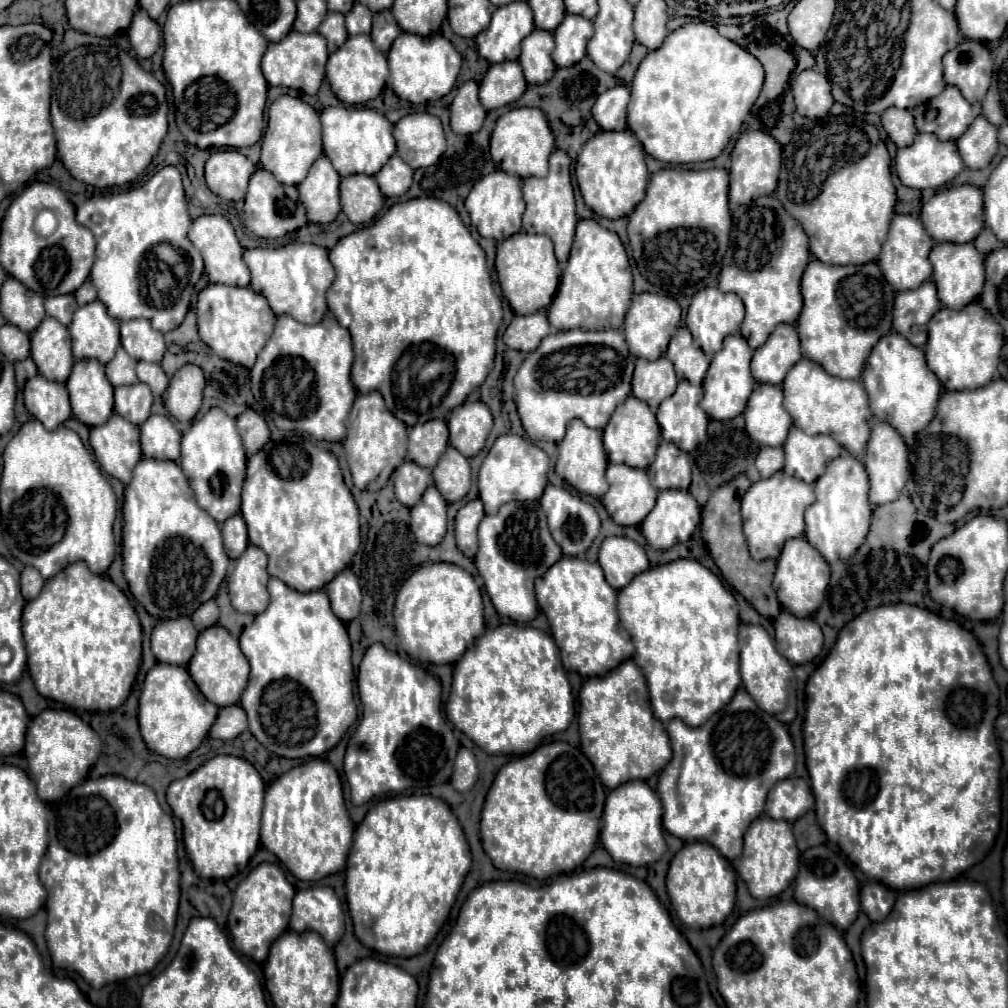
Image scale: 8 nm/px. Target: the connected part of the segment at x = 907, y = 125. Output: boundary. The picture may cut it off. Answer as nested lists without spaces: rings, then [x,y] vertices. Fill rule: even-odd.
[[[888,108],[888,110],[884,110],[884,114],[880,118],[882,118],[884,132],[898,148],[912,144],[912,140],[916,136],[916,126],[914,126],[914,116],[910,110]]]

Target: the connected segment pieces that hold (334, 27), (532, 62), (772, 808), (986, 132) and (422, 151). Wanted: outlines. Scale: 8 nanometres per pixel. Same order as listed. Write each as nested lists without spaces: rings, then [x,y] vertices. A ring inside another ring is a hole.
[[[328,12],[318,32],[328,40],[328,50],[336,52],[336,48],[340,48],[340,44],[344,44],[344,40],[348,38],[348,32],[344,28],[344,14]]]
[[[532,30],[532,34],[524,38],[518,62],[524,68],[524,78],[528,80],[528,84],[546,84],[554,76],[556,64],[552,64],[550,58],[552,48],[552,32]]]
[[[790,776],[774,784],[768,792],[766,814],[776,820],[794,822],[814,806],[814,796],[804,778]]]
[[[976,116],[968,130],[956,140],[956,146],[968,168],[986,168],[998,152],[998,128],[984,116]]]
[[[424,112],[408,114],[394,126],[396,154],[410,168],[426,168],[438,162],[446,150],[446,136],[436,116]]]

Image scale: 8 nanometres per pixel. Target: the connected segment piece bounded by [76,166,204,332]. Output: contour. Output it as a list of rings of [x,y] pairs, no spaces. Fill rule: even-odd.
[[[166,166],[156,172],[146,184],[128,192],[90,198],[76,210],[76,220],[90,228],[96,238],[96,260],[90,272],[90,280],[98,290],[98,300],[108,308],[108,314],[118,320],[146,318],[158,332],[170,332],[184,320],[194,284],[202,276],[202,256],[188,240],[188,228],[192,218],[188,216],[186,196],[182,188],[180,172],[174,166]],[[156,244],[170,244],[190,260],[188,286],[178,294],[178,300],[168,298],[166,292],[140,292],[140,260]]]

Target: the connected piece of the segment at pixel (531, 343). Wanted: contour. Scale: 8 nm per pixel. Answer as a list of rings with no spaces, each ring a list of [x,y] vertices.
[[[540,310],[528,316],[514,316],[502,340],[512,350],[532,352],[538,348],[542,338],[546,338],[548,334],[550,334],[550,324],[548,324],[546,312]]]

